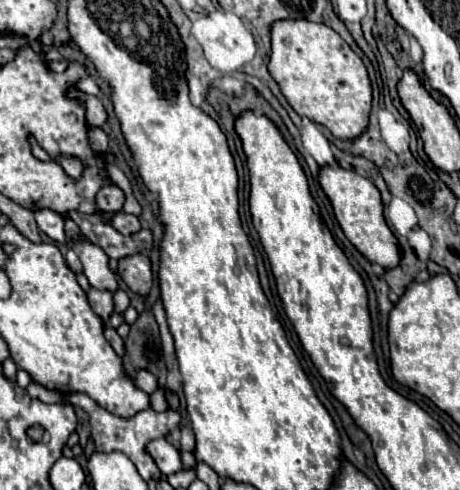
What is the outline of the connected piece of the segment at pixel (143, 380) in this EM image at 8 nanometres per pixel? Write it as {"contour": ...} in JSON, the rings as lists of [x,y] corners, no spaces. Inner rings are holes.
{"contour":[[[140,369],[138,375],[136,375],[136,385],[138,385],[140,389],[144,389],[146,393],[154,393],[156,387],[158,387],[158,381],[156,381],[156,377],[154,377],[150,371]]]}

